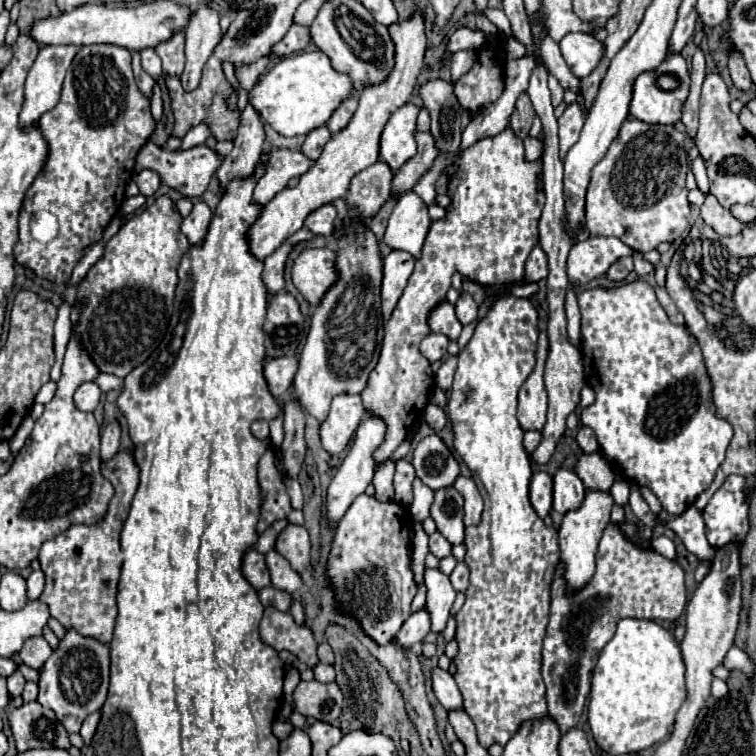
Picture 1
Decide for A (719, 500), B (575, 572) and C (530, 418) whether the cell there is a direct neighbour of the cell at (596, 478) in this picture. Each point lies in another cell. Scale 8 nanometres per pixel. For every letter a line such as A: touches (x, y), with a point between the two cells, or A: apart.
A: apart
B: touches (598, 490)
C: apart

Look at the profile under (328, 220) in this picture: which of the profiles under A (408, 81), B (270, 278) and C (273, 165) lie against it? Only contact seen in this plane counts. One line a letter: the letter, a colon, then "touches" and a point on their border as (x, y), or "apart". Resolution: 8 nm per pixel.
A: touches (315, 209)
B: touches (308, 230)
C: apart

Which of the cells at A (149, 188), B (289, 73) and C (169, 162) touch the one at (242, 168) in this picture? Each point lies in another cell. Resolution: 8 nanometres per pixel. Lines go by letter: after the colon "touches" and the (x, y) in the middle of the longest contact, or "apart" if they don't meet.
A: apart
B: touches (256, 112)
C: touches (219, 166)

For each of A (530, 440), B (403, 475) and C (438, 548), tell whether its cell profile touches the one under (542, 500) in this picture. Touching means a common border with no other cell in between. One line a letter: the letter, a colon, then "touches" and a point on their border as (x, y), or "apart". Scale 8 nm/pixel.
A: apart
B: apart
C: apart

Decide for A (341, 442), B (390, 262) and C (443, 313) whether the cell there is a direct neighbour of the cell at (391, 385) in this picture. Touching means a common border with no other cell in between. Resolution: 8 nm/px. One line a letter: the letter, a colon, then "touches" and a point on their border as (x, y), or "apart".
A: touches (362, 404)
B: touches (402, 291)
C: touches (432, 312)

